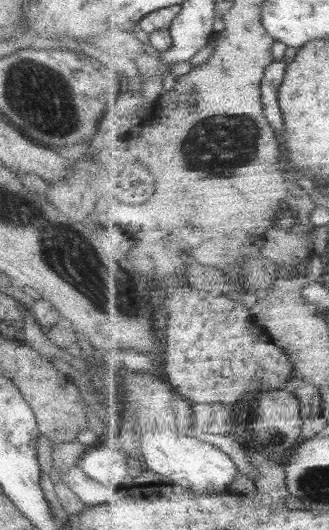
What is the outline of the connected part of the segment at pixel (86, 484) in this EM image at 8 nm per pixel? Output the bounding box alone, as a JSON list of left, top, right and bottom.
[57,466,122,506]

